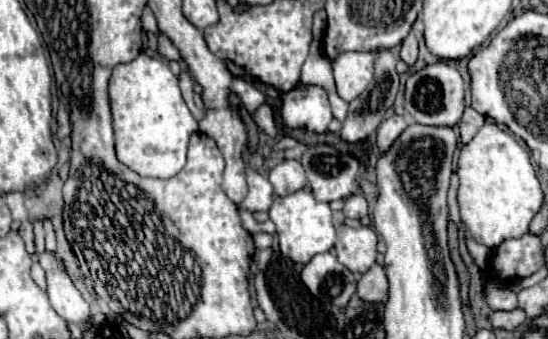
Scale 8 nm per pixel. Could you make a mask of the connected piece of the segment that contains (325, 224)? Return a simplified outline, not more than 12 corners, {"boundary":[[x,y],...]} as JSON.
{"boundary":[[311,189],[269,209],[281,255],[307,263],[337,237],[329,203]]}

